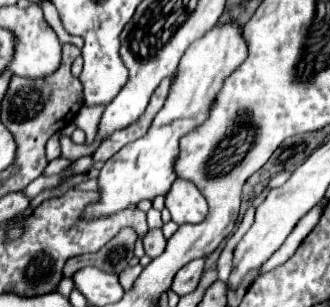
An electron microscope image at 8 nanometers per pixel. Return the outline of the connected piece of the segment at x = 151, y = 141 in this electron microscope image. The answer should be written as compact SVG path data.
M236 20L216 24L202 36L202 40L196 40L186 50L186 54L180 60L178 74L170 88L166 104L156 114L150 130L142 138L118 150L100 170L100 202L90 204L84 210L86 218L114 214L124 208L136 206L140 200L154 200L156 196L166 194L170 190L172 182L176 180L174 158L180 152L178 140L208 118L210 106L216 94L220 92L224 78L228 78L236 70L236 66L246 60L246 54L248 46L242 36L242 26L236 24Z

